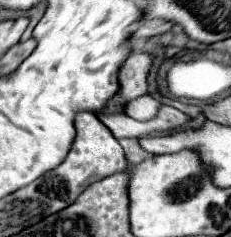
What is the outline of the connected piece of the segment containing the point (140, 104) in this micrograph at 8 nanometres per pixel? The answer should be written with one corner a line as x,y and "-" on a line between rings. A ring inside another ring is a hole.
143,95
143,97
139,97
139,99
129,101
127,107
125,107
125,113
127,113
129,117
137,119
137,121
147,121
147,119
153,119
153,117
157,115
159,107
161,107
161,103
159,103
155,97

